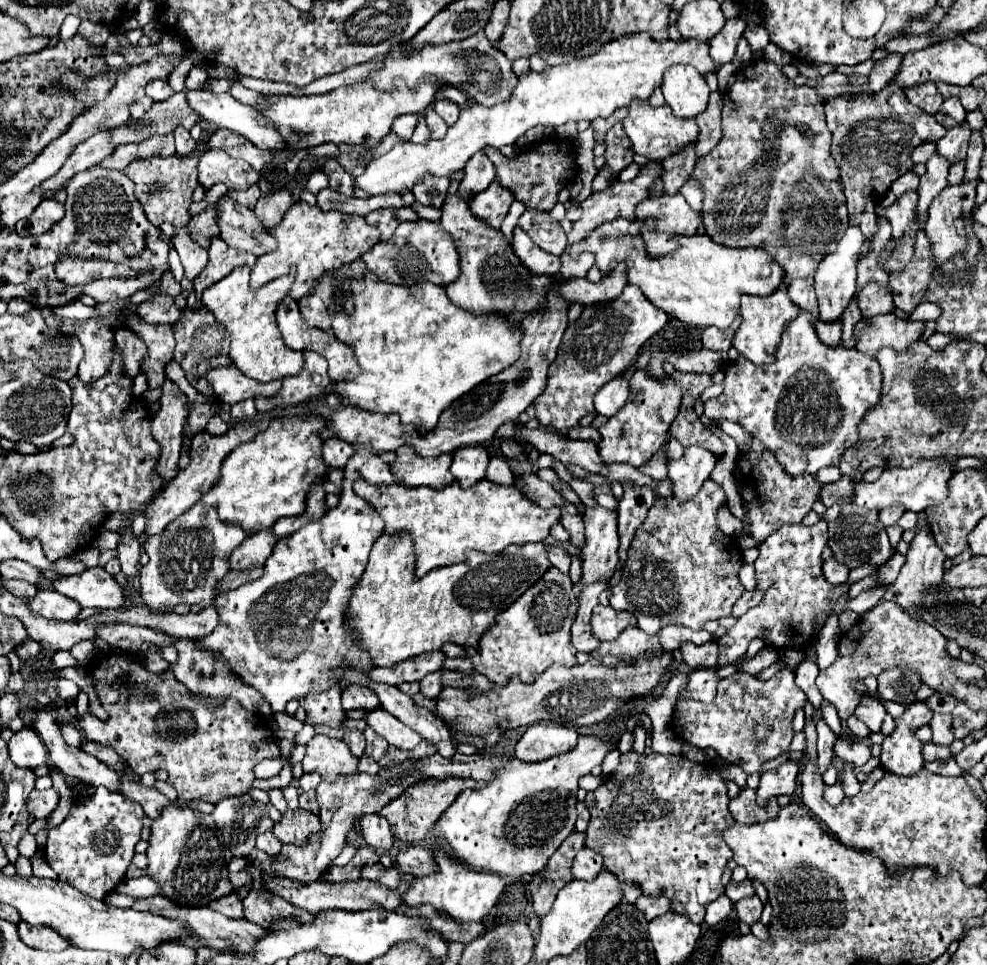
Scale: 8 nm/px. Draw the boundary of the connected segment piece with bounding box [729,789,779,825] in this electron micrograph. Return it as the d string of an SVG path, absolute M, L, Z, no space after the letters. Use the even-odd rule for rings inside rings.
M743 789L741 795L729 803L729 811L737 823L753 825L753 823L773 819L779 811L779 805L777 805L777 801L773 801L767 809L759 809L759 805L755 805L755 791Z

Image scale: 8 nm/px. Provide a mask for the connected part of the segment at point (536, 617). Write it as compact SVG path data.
M551 567L543 581L535 583L519 601L499 613L495 625L487 629L479 641L479 669L495 685L505 685L513 675L519 675L523 683L535 681L549 665L561 663L565 667L575 665L577 649L571 645L571 625L577 613L577 597L569 575Z

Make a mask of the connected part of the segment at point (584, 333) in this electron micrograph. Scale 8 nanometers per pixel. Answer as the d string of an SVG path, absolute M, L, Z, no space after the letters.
M631 283L625 285L625 289L623 289L623 293L619 297L615 297L611 301L593 303L593 305L585 307L583 315L579 317L579 321L575 325L571 325L567 329L567 333L563 335L563 341L561 341L559 351L557 351L557 359L549 367L547 387L537 397L537 401L533 403L535 417L537 417L539 425L541 427L553 427L555 431L569 431L569 429L573 429L583 415L593 411L593 397L595 397L595 393L607 381L615 379L625 369L629 369L629 365L637 359L641 347L653 335L657 335L665 325L667 325L667 315L661 309L657 309L655 305L651 305L651 301L645 299L643 291L637 285L631 285Z

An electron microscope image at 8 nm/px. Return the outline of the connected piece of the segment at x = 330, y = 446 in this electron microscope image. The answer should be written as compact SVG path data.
M327 439L323 445L323 459L329 467L343 469L353 455L353 447L341 439Z

